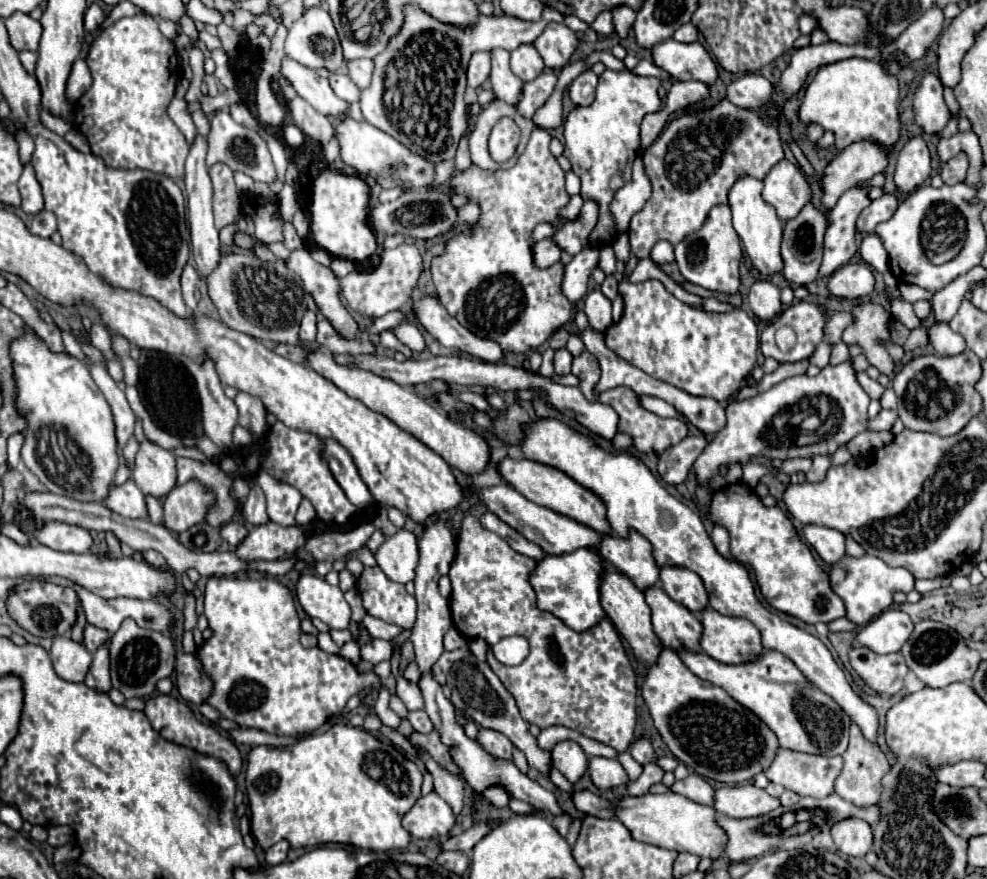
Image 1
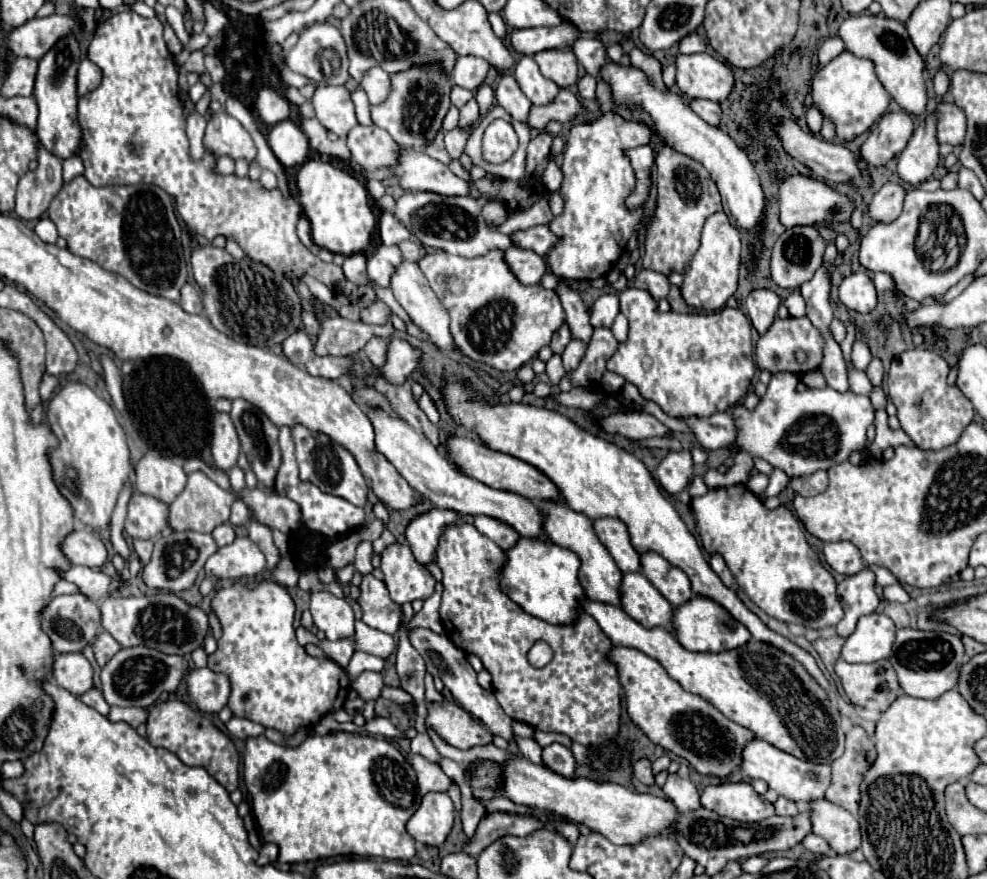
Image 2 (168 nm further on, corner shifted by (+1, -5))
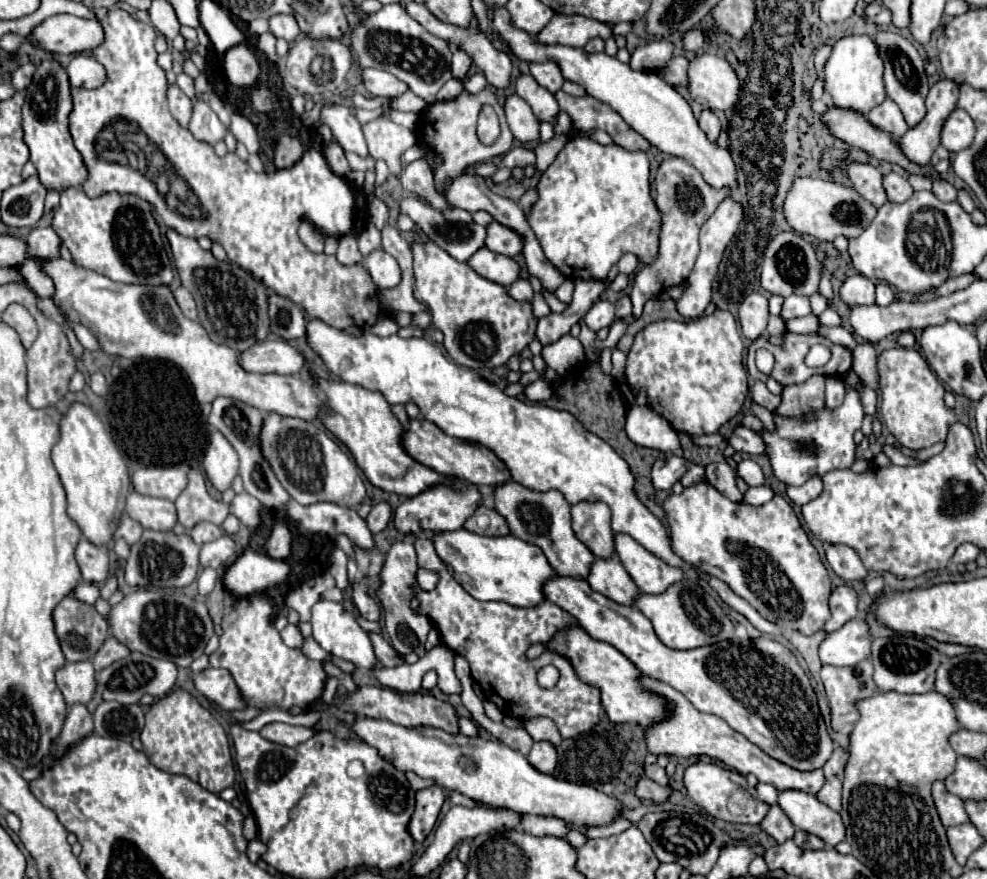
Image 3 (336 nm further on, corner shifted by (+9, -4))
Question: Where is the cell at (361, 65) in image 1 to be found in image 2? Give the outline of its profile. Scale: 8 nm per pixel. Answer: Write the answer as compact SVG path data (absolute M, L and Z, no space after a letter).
M373 67L371 71L367 71L367 73L363 75L361 87L365 89L365 93L367 93L371 105L383 103L383 101L387 99L387 95L391 93L389 75L387 75L381 67Z

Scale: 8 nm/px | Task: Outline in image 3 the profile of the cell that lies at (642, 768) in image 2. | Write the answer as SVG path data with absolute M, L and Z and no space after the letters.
M639 778L635 784L635 794L641 800L653 800L653 802L665 802L669 796L669 788L667 786L659 786L657 782L651 782L649 778Z

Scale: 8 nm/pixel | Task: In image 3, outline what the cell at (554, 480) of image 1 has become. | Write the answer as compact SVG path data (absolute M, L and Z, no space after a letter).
M411 420L411 426L407 428L407 432L403 436L403 446L417 462L433 468L439 474L455 476L455 478L461 478L461 480L465 480L469 484L475 484L475 486L497 488L503 482L511 480L511 472L495 456L495 452L487 450L485 446L479 446L477 442L467 442L467 440L453 438L453 436L445 434L443 430L439 430L439 426L435 426L429 420Z

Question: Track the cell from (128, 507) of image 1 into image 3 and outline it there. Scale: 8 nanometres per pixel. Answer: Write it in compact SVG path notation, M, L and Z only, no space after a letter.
M131 492L127 496L125 512L145 530L171 530L177 522L173 502L167 502L165 498L143 496L139 492Z

